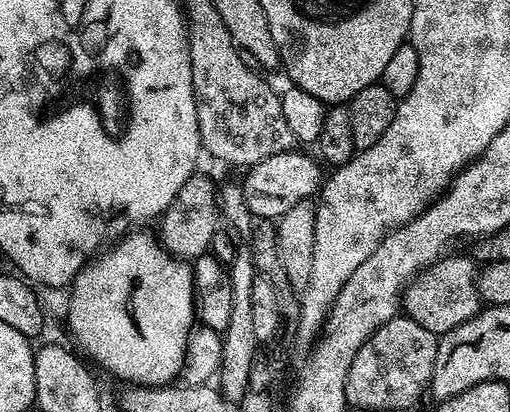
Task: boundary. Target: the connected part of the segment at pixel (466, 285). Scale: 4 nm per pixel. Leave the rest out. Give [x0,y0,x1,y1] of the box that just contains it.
[401,255,480,334]

